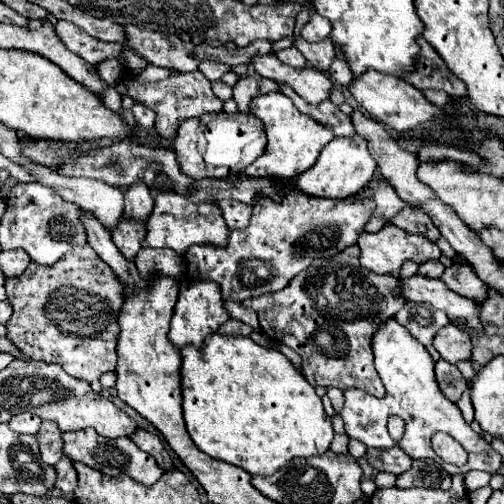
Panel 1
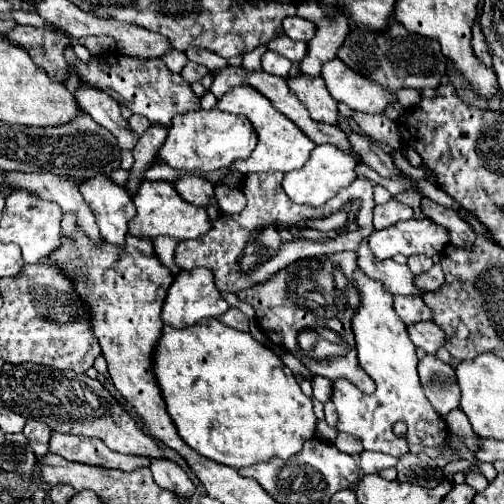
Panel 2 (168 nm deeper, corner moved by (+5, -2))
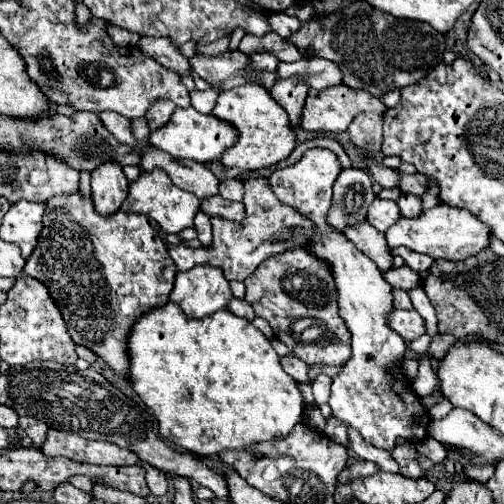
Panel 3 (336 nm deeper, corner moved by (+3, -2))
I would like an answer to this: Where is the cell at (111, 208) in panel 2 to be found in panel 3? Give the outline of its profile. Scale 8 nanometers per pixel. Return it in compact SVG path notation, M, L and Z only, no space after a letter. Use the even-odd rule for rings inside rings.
M115 162L101 164L91 172L91 196L95 212L101 216L111 216L119 212L121 204L127 200L129 180L125 178L121 166Z

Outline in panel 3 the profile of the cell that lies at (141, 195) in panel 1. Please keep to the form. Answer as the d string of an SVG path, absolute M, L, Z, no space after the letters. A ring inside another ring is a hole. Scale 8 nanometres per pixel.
M157 102L157 106L153 106L153 110L149 110L149 118L147 118L149 130L155 132L155 130L159 130L161 126L165 126L165 124L169 122L173 110L175 110L173 102Z

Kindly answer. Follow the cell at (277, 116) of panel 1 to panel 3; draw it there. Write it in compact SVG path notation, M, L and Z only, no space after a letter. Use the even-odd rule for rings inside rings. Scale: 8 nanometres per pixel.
M243 84L231 90L223 90L213 108L213 116L231 122L233 126L237 126L241 134L237 146L233 146L233 150L227 150L221 156L221 162L229 168L239 168L239 170L267 168L287 160L297 146L297 134L289 124L289 116L263 86Z

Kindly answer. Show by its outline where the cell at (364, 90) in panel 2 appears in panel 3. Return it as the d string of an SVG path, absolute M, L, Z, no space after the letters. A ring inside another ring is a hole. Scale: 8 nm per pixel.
M309 58L293 64L279 64L277 68L279 78L289 78L289 76L307 76L307 82L315 90L327 90L331 86L341 86L343 84L343 74L335 62L329 62L325 58Z

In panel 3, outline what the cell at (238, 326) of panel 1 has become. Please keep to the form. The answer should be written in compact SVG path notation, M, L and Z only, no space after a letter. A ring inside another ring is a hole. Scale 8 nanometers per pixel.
M233 298L233 300L229 302L227 310L229 310L229 312L233 312L233 314L237 314L237 316L241 316L241 318L247 318L249 322L255 318L253 308L251 308L245 300L237 300L237 298Z

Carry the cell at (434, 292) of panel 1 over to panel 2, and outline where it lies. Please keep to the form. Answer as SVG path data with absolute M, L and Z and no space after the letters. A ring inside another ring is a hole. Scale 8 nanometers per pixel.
M367 238L359 244L357 252L357 266L373 280L383 282L383 286L393 294L401 296L423 296L425 292L417 290L413 284L413 274L405 264L397 264L393 260L377 262L377 258L371 254L371 248L367 246Z

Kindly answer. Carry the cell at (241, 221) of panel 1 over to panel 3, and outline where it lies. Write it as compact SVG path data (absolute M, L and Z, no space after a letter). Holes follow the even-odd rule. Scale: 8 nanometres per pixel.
M237 178L223 180L223 182L219 184L219 194L221 194L225 200L241 202L241 200L243 200L243 182L237 180Z

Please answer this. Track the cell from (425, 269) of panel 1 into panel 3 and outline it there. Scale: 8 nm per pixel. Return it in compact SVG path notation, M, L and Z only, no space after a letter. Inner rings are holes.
M397 248L397 250L391 250L391 254L395 256L401 256L403 260L405 260L405 264L411 268L411 270L415 270L415 272L425 272L425 270L429 270L429 266L433 264L433 258L429 258L429 256L425 256L425 254L419 254L419 252L413 252L413 250L409 250L409 248Z

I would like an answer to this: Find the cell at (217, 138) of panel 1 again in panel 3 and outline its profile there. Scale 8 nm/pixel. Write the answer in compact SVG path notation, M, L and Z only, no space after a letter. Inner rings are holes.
M177 108L175 114L171 114L171 120L163 128L149 134L149 142L153 146L157 146L159 150L171 154L173 158L193 160L199 164L219 160L225 150L229 150L237 144L237 138L239 138L239 132L233 124L213 118L213 114L205 116L205 114L197 112L195 108Z

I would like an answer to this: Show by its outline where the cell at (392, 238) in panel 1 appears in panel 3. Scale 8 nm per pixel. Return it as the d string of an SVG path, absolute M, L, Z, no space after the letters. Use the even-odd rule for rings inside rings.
M441 204L431 210L423 210L421 218L401 218L397 224L393 224L387 232L387 246L389 250L405 246L413 252L427 254L431 258L447 258L447 260L465 260L467 256L473 256L487 248L491 230L483 222L479 222L473 214L461 208L451 208L447 204Z

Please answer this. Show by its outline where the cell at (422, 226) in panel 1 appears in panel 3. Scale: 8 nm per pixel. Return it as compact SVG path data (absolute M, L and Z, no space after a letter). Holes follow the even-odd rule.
M375 198L375 202L371 204L369 212L367 212L367 222L373 224L379 232L385 232L389 226L393 226L397 220L401 218L399 206L393 200L381 200Z

